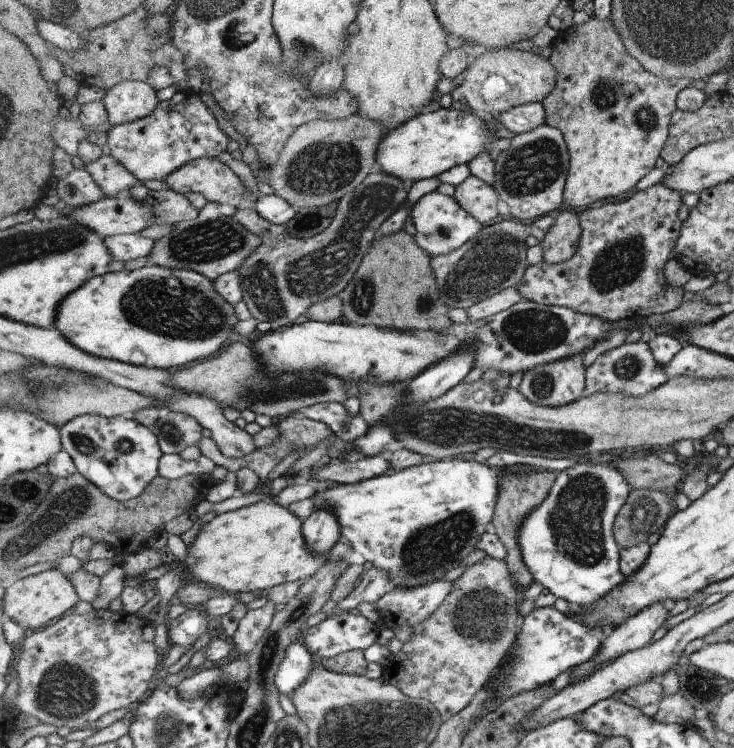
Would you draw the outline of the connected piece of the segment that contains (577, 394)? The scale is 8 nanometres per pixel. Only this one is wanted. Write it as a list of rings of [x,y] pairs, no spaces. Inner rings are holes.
[[[581,352],[573,358],[537,366],[525,372],[518,390],[531,402],[551,406],[551,408],[581,400],[587,388],[588,368],[583,368],[585,353]]]

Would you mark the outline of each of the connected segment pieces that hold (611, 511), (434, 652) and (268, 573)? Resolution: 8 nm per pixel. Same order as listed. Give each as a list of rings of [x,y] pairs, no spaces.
[[[585,460],[560,472],[545,502],[525,518],[522,530],[519,530],[522,532],[519,537],[521,552],[535,581],[556,597],[578,606],[599,604],[601,598],[613,594],[613,590],[627,580],[621,570],[621,550],[614,536],[614,525],[633,491],[612,461]]]
[[[486,556],[482,561],[468,566],[452,584],[453,590],[447,596],[447,601],[437,608],[437,612],[433,612],[433,616],[412,628],[412,639],[403,644],[398,655],[391,655],[387,659],[382,672],[386,681],[399,686],[409,697],[433,702],[443,716],[443,723],[467,708],[477,692],[485,687],[493,670],[516,642],[519,630],[519,590],[511,578],[505,559]]]
[[[258,502],[217,515],[203,526],[189,544],[186,564],[172,559],[172,571],[179,571],[184,581],[212,585],[235,593],[259,593],[286,582],[305,582],[315,576],[329,560],[331,552],[315,554],[305,542],[304,523],[288,507]]]

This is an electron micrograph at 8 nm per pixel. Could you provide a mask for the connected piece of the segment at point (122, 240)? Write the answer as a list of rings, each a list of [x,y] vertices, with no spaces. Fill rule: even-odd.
[[[135,234],[115,235],[105,239],[105,248],[115,261],[129,261],[136,258],[149,256],[155,248],[157,240]]]

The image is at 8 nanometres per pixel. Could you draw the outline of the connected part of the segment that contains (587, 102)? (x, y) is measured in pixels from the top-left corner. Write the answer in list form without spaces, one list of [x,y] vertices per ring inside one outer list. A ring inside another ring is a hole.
[[[593,14],[587,23],[566,25],[566,30],[559,31],[554,38],[553,52],[548,58],[557,70],[557,84],[548,99],[540,104],[545,110],[546,124],[563,134],[569,148],[563,208],[581,212],[636,190],[639,180],[655,168],[670,138],[678,96],[691,84],[691,79],[667,80],[647,72],[641,62],[629,53],[610,18],[601,20]]]

